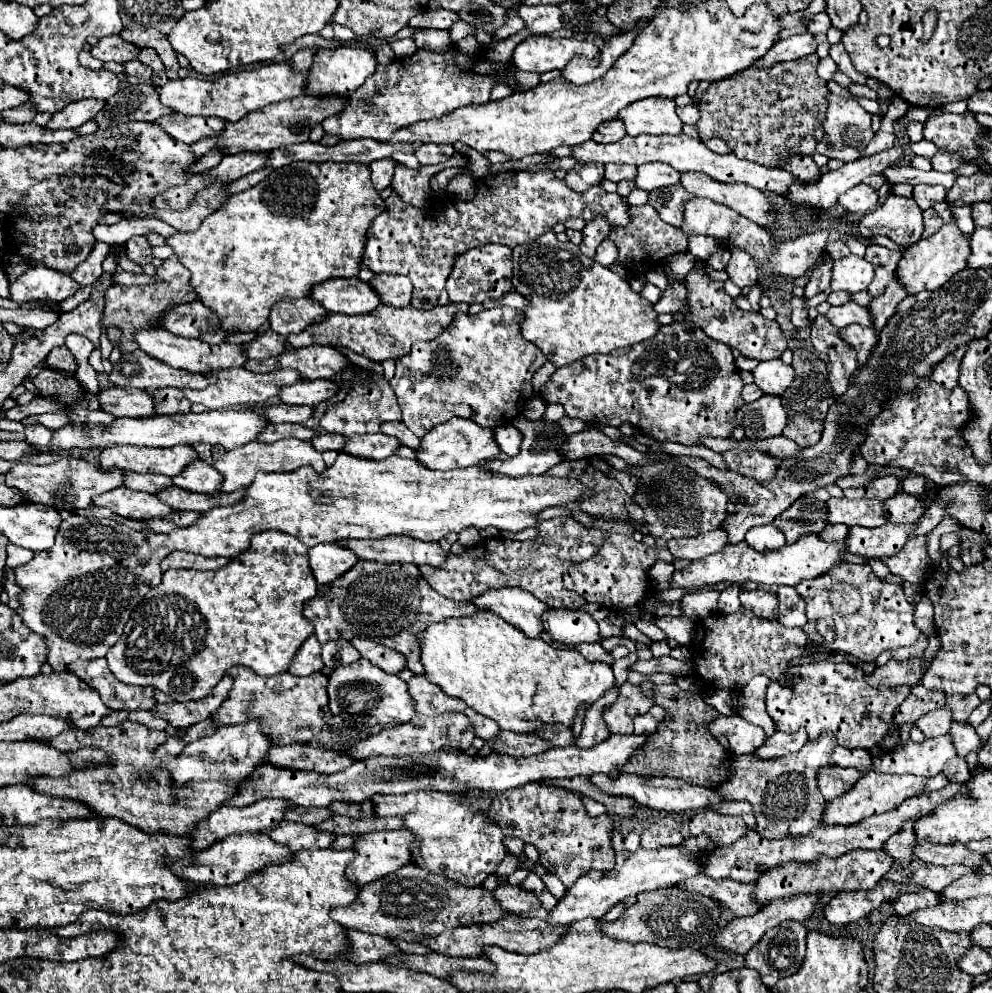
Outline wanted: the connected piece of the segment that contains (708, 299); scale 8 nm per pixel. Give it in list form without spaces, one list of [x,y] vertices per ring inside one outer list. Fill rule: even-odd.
[[[705,266],[693,268],[687,274],[687,312],[685,314],[673,314],[675,322],[689,320],[695,326],[699,326],[707,336],[711,336],[717,342],[727,344],[729,348],[735,348],[745,358],[755,360],[775,360],[781,358],[781,354],[787,350],[787,338],[783,336],[777,322],[763,318],[755,312],[743,312],[735,306],[731,296],[725,292],[723,282],[711,280],[705,272]]]

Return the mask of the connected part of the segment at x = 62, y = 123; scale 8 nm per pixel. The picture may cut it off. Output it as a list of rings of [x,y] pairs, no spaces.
[[[79,100],[73,104],[67,104],[63,110],[55,112],[51,116],[51,120],[45,124],[45,128],[49,130],[57,130],[57,128],[79,128],[81,124],[85,124],[87,120],[93,118],[93,114],[97,114],[101,110],[101,100]]]

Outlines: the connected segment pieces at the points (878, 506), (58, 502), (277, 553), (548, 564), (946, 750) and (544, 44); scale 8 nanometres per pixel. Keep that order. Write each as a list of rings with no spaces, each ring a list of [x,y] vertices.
[[[831,498],[827,500],[827,524],[845,524],[845,526],[865,526],[875,528],[885,524],[883,500],[849,500],[849,498]]]
[[[69,458],[69,460],[45,464],[45,466],[15,464],[5,474],[5,484],[9,488],[17,488],[27,502],[41,502],[57,510],[59,508],[71,510],[71,508],[87,508],[91,506],[91,498],[95,494],[103,494],[121,486],[121,476],[123,476],[123,470],[111,468],[109,472],[101,472],[101,468],[93,462],[87,462],[81,458]]]
[[[259,532],[259,534],[255,534],[251,538],[249,550],[241,552],[237,558],[233,558],[227,566],[219,568],[217,572],[199,572],[199,570],[167,570],[167,572],[163,572],[161,584],[151,588],[145,594],[145,598],[141,600],[141,604],[135,606],[135,610],[131,612],[129,622],[123,628],[121,638],[109,650],[109,656],[107,656],[109,670],[113,672],[113,676],[117,676],[119,682],[139,684],[139,686],[153,686],[155,690],[161,690],[161,692],[169,694],[175,702],[201,700],[203,696],[207,696],[215,688],[215,684],[225,676],[225,670],[231,668],[231,666],[251,668],[259,676],[275,676],[275,674],[285,672],[289,668],[291,658],[295,656],[297,648],[313,634],[313,628],[309,628],[309,622],[305,620],[305,616],[301,616],[301,608],[305,606],[305,600],[313,598],[315,594],[317,594],[317,582],[313,580],[313,574],[311,574],[311,568],[309,568],[307,548],[297,538],[285,536],[283,532]]]
[[[557,516],[551,520],[543,520],[537,524],[539,536],[535,540],[505,540],[505,538],[491,538],[481,540],[473,548],[467,548],[463,554],[451,554],[441,566],[421,566],[421,576],[429,582],[433,590],[441,596],[469,602],[471,598],[479,596],[491,588],[523,588],[529,590],[535,598],[545,602],[549,608],[569,608],[577,610],[585,604],[585,598],[567,590],[561,582],[563,574],[569,566],[591,558],[597,548],[603,544],[603,534],[593,528],[585,528],[575,522],[571,516]]]
[[[937,736],[923,740],[919,744],[907,742],[893,752],[875,754],[871,770],[881,774],[913,774],[931,778],[941,772],[947,760],[951,760],[957,752],[953,752],[953,744],[949,744],[949,736]]]
[[[531,36],[515,48],[513,62],[523,72],[543,74],[549,70],[561,70],[577,54],[597,58],[599,48],[581,38],[555,40],[549,36]]]

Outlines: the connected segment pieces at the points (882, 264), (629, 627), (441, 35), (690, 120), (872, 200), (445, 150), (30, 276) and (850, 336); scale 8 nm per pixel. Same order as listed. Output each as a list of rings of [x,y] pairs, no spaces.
[[[869,244],[865,260],[869,260],[875,266],[875,278],[869,284],[867,292],[871,294],[871,298],[877,298],[877,296],[881,296],[885,292],[887,284],[893,280],[897,262],[901,260],[901,252],[893,252],[893,250],[887,250],[883,246]]]
[[[625,621],[625,626],[621,628],[623,630],[623,637],[634,640],[638,643],[643,643],[646,645],[651,645],[653,643],[646,635],[641,633],[635,626],[635,624],[631,621]]]
[[[415,30],[415,34],[411,36],[417,44],[417,48],[425,48],[425,50],[433,50],[433,52],[445,52],[445,48],[449,48],[451,38],[447,30]]]
[[[695,104],[677,108],[677,116],[681,118],[683,124],[697,124],[697,120],[699,120],[699,108]]]
[[[859,184],[855,188],[851,188],[849,192],[839,196],[839,204],[847,210],[847,212],[869,212],[877,206],[877,192],[873,188],[869,188],[867,184]]]
[[[421,144],[415,150],[415,156],[419,160],[421,166],[429,166],[429,164],[443,164],[453,156],[453,146],[449,144]]]
[[[17,256],[7,260],[5,272],[11,288],[11,300],[15,302],[61,302],[79,290],[71,276],[61,276],[61,272],[53,272],[43,264],[39,268],[25,268]]]
[[[851,324],[847,328],[839,330],[839,336],[857,350],[857,360],[860,365],[866,363],[869,352],[873,350],[873,344],[877,344],[877,336],[871,328],[861,328],[859,324]]]

